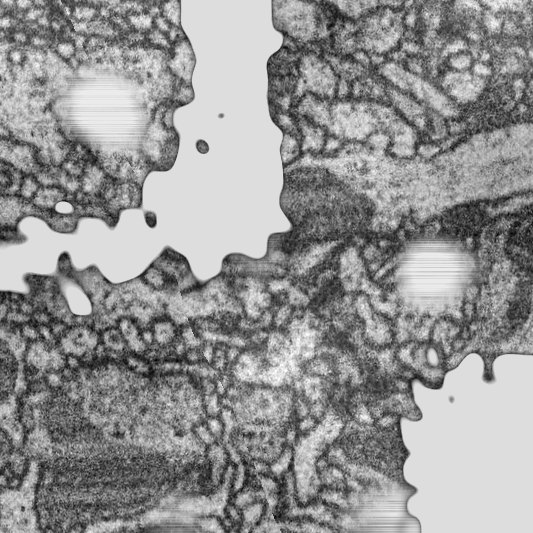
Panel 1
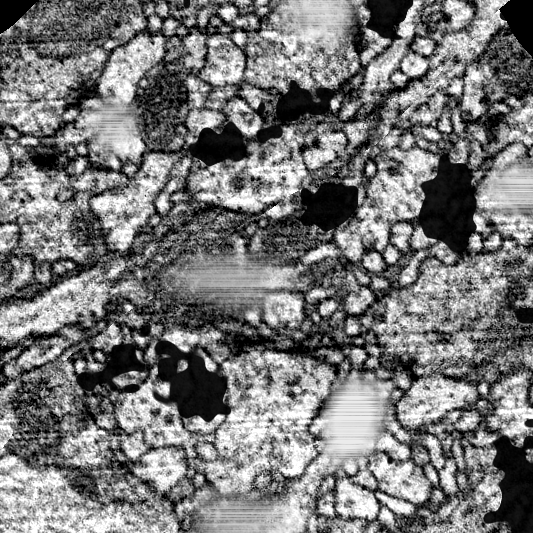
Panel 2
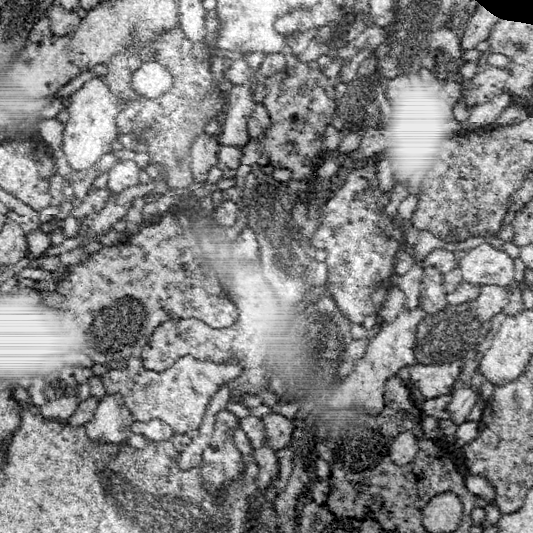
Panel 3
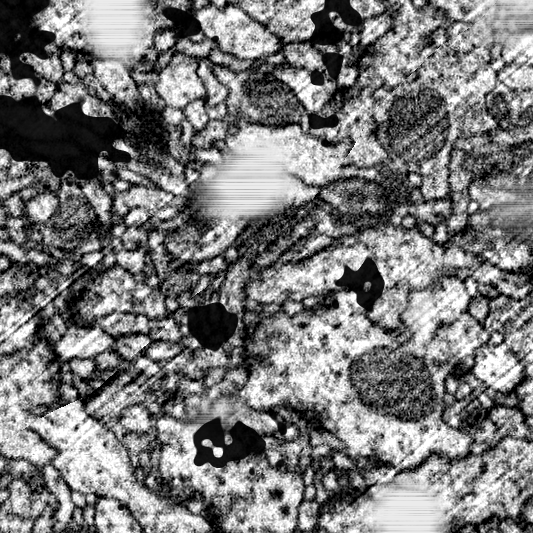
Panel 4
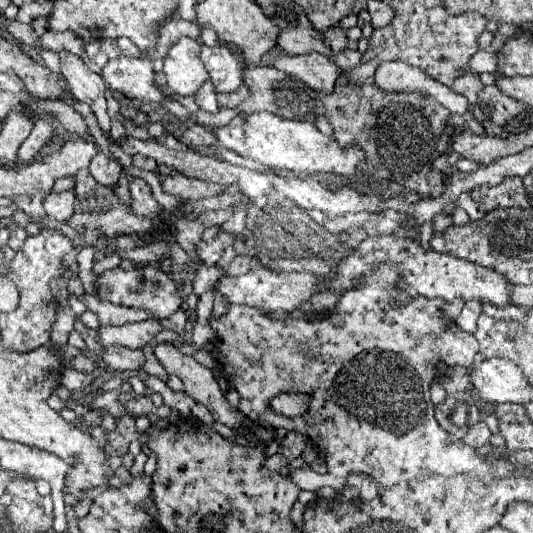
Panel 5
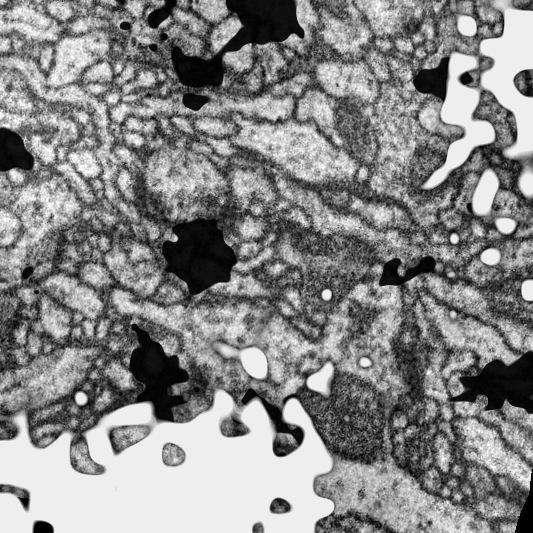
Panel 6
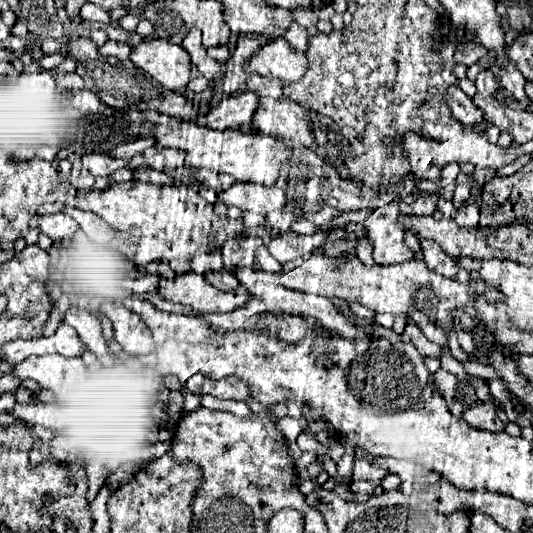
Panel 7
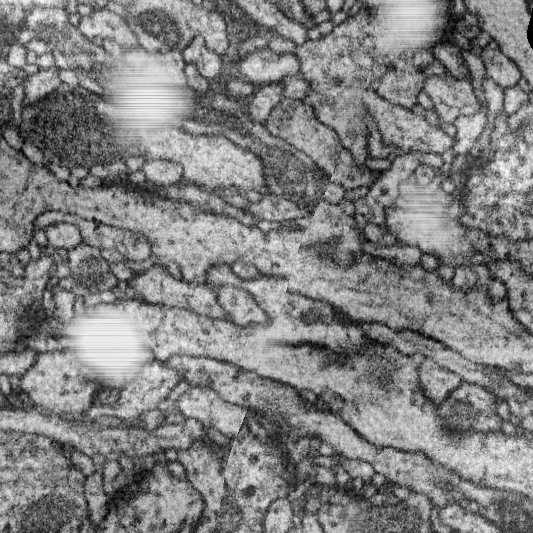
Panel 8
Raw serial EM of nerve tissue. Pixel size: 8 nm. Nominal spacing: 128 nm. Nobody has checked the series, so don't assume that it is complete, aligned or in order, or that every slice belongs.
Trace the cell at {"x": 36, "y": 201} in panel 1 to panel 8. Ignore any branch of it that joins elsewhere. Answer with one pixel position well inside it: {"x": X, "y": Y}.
{"x": 63, "y": 236}

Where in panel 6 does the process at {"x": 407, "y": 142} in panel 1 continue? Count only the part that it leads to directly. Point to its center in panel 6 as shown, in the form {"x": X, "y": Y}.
{"x": 296, "y": 148}

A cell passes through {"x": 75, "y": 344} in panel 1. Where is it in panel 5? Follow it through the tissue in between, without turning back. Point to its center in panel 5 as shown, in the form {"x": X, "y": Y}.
{"x": 199, "y": 381}

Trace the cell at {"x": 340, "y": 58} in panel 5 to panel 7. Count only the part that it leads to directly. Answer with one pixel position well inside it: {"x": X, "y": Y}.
{"x": 297, "y": 38}

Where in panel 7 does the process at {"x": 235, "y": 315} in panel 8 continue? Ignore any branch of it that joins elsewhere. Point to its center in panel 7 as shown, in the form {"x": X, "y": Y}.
{"x": 224, "y": 281}

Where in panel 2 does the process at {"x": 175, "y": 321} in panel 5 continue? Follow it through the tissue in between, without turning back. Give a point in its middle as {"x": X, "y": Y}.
{"x": 373, "y": 263}

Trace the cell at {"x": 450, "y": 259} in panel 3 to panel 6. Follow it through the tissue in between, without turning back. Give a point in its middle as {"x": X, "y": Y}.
{"x": 253, "y": 80}

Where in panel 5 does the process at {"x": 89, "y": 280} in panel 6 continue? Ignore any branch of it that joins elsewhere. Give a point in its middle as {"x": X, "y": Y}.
{"x": 110, "y": 315}

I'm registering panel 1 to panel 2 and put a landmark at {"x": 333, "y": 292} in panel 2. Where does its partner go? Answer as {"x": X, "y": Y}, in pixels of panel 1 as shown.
{"x": 206, "y": 309}

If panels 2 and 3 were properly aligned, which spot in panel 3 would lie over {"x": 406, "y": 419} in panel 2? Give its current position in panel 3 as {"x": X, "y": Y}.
{"x": 76, "y": 158}

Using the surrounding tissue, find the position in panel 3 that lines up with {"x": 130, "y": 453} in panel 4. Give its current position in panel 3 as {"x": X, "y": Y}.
{"x": 119, "y": 62}

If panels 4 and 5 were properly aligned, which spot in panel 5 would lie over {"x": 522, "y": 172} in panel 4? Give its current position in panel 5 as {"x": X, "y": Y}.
{"x": 511, "y": 182}

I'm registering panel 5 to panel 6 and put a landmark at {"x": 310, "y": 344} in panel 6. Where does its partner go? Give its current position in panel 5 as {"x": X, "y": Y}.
{"x": 328, "y": 330}

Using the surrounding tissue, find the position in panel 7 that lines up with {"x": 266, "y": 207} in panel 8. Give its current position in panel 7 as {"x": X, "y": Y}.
{"x": 262, "y": 199}

